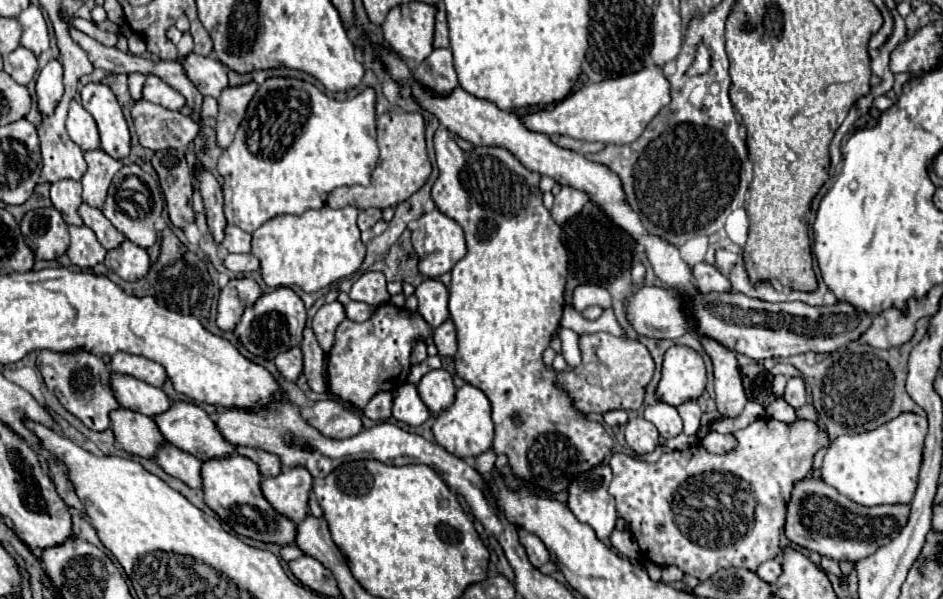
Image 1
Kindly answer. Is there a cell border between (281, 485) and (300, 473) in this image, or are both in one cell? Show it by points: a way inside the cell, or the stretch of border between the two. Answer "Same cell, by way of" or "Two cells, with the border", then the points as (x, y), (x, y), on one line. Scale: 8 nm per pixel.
Same cell, by way of (290, 478)

